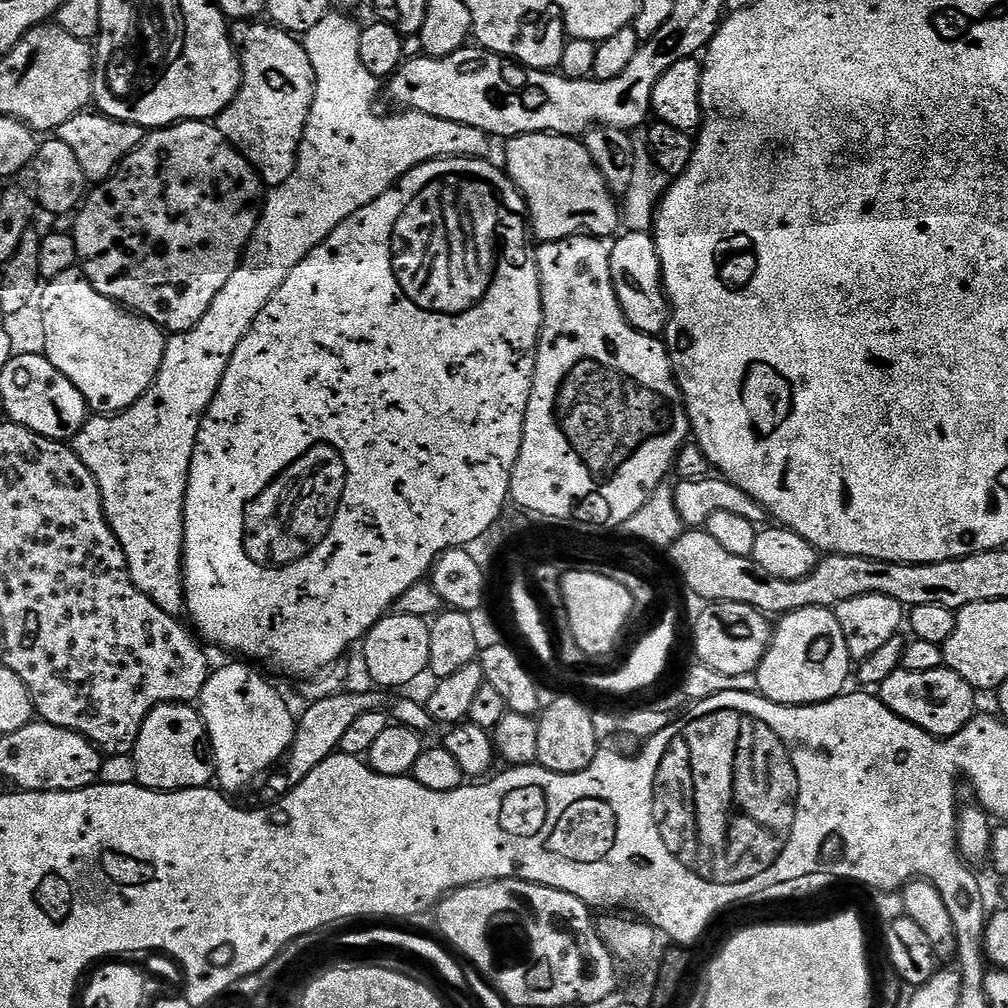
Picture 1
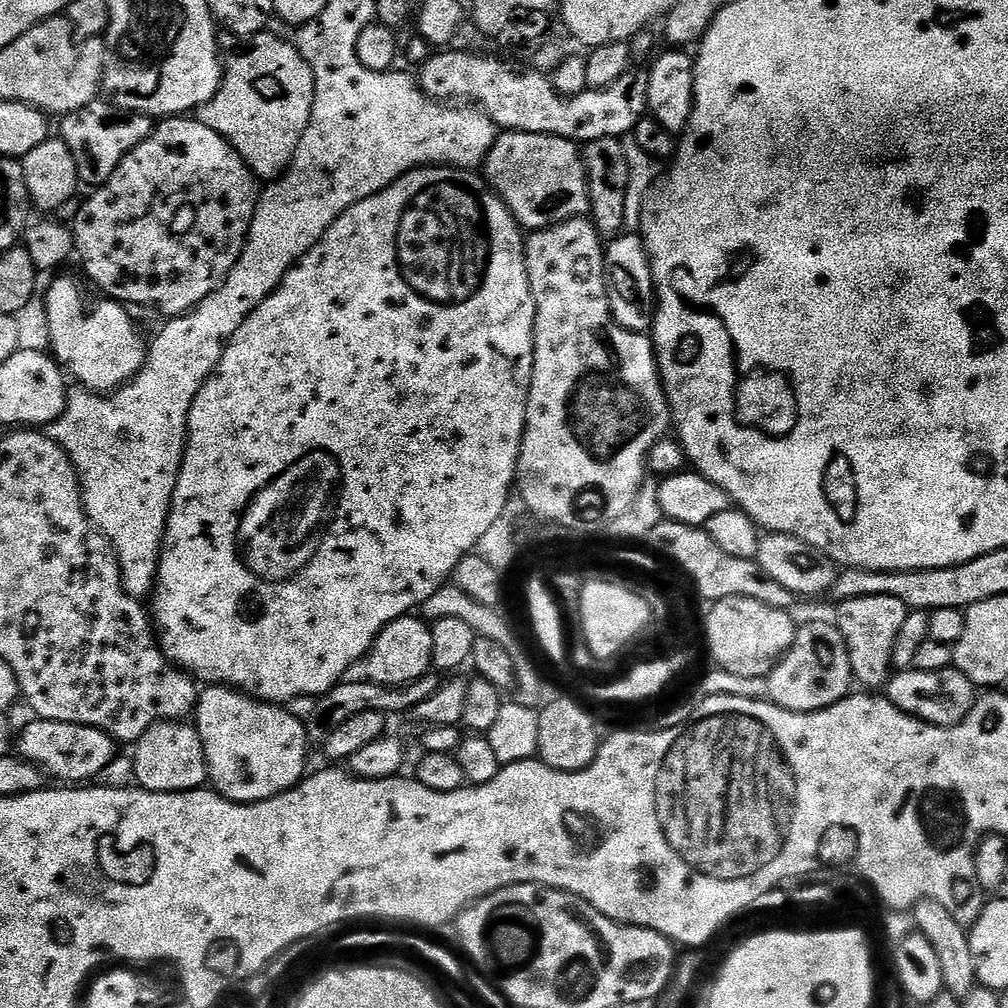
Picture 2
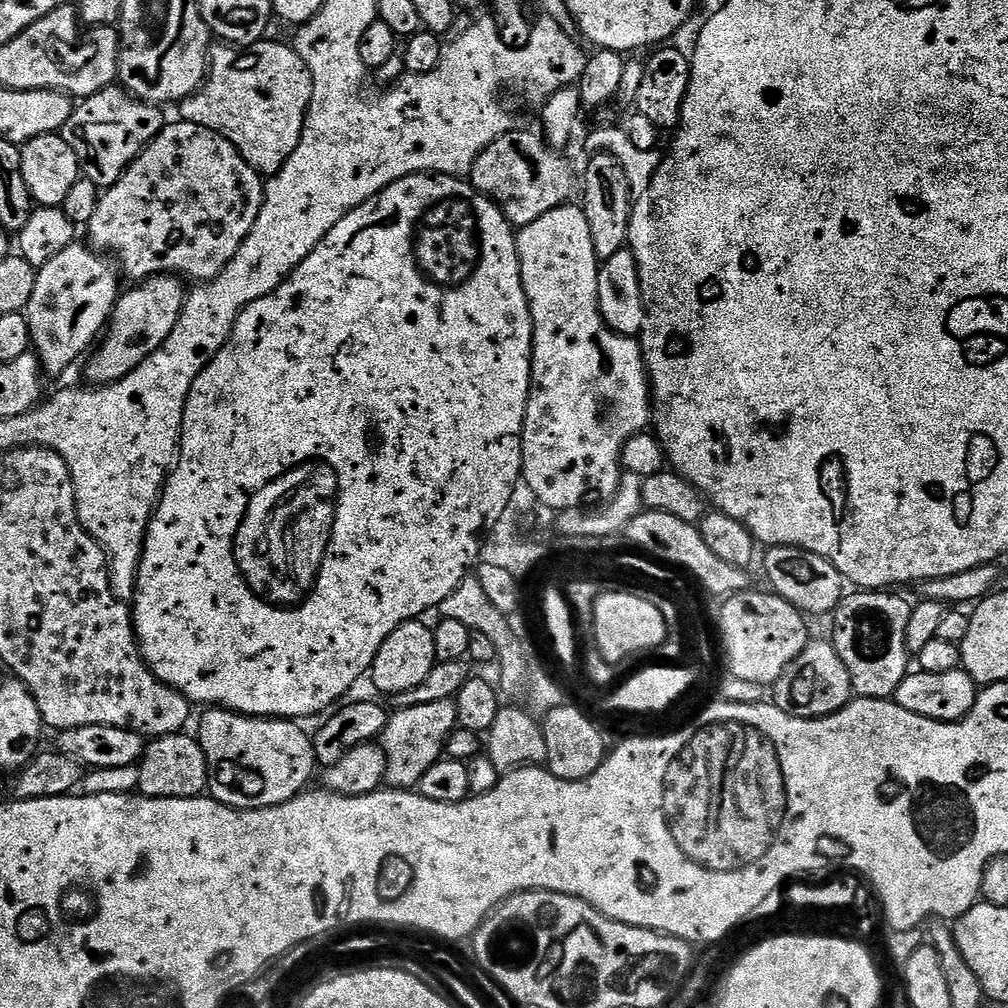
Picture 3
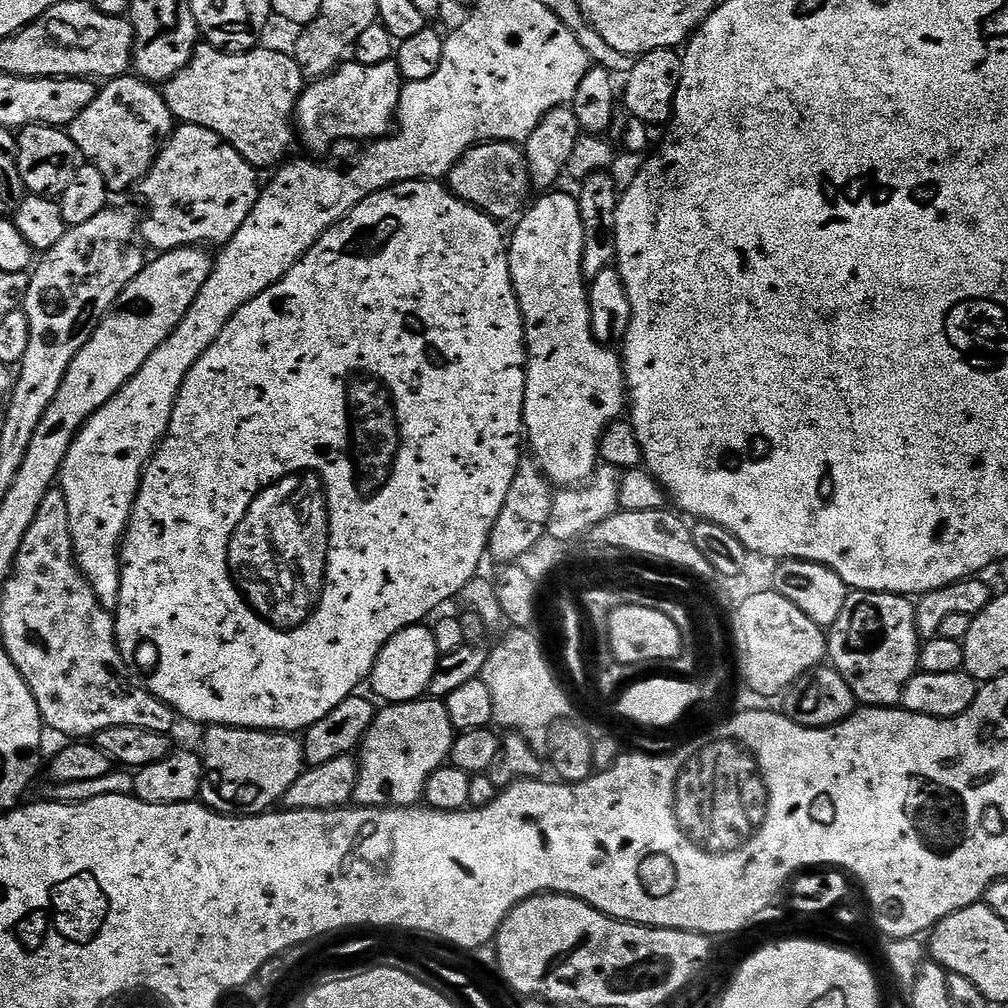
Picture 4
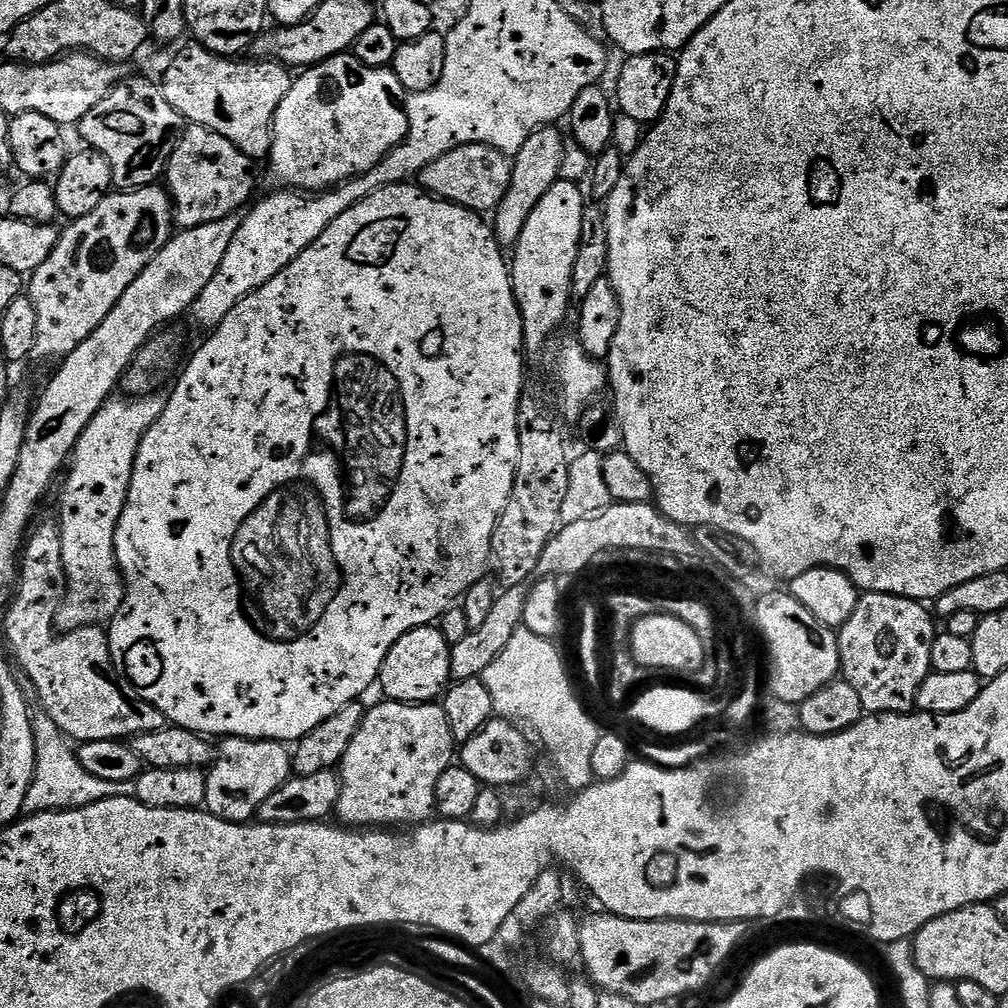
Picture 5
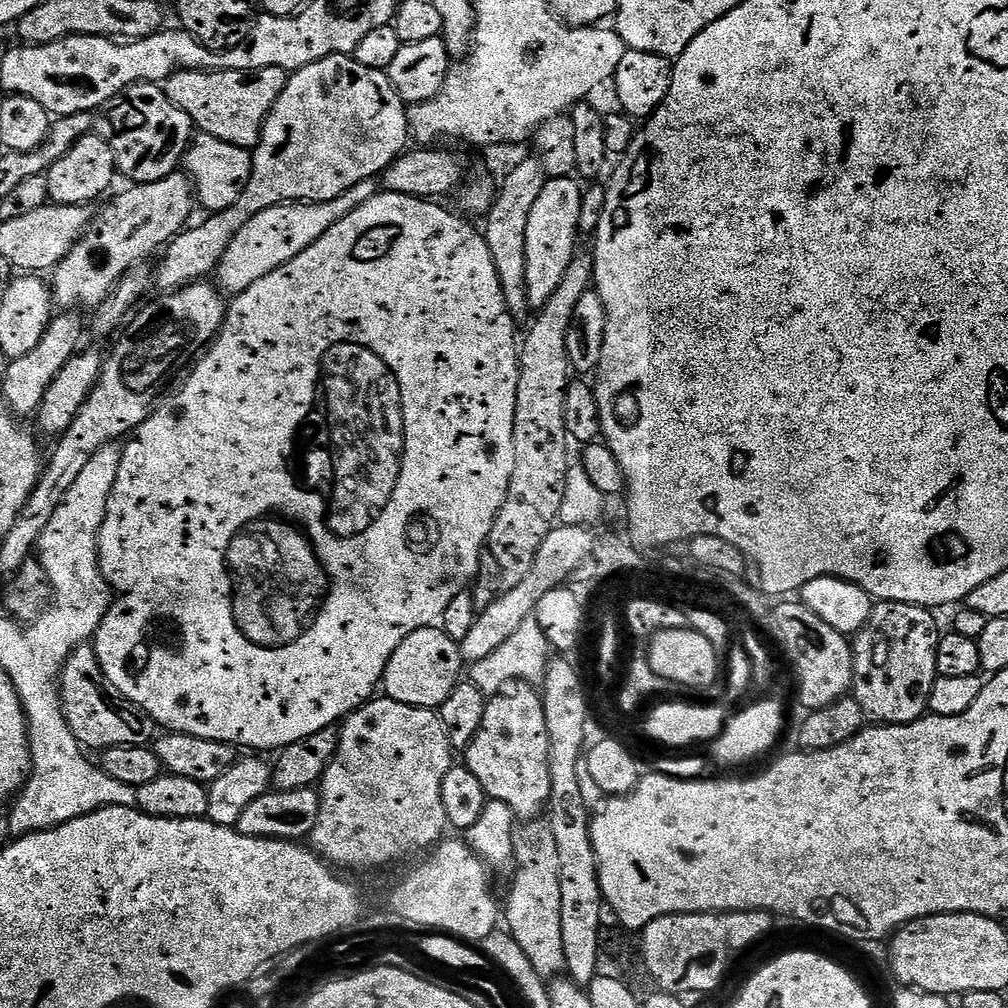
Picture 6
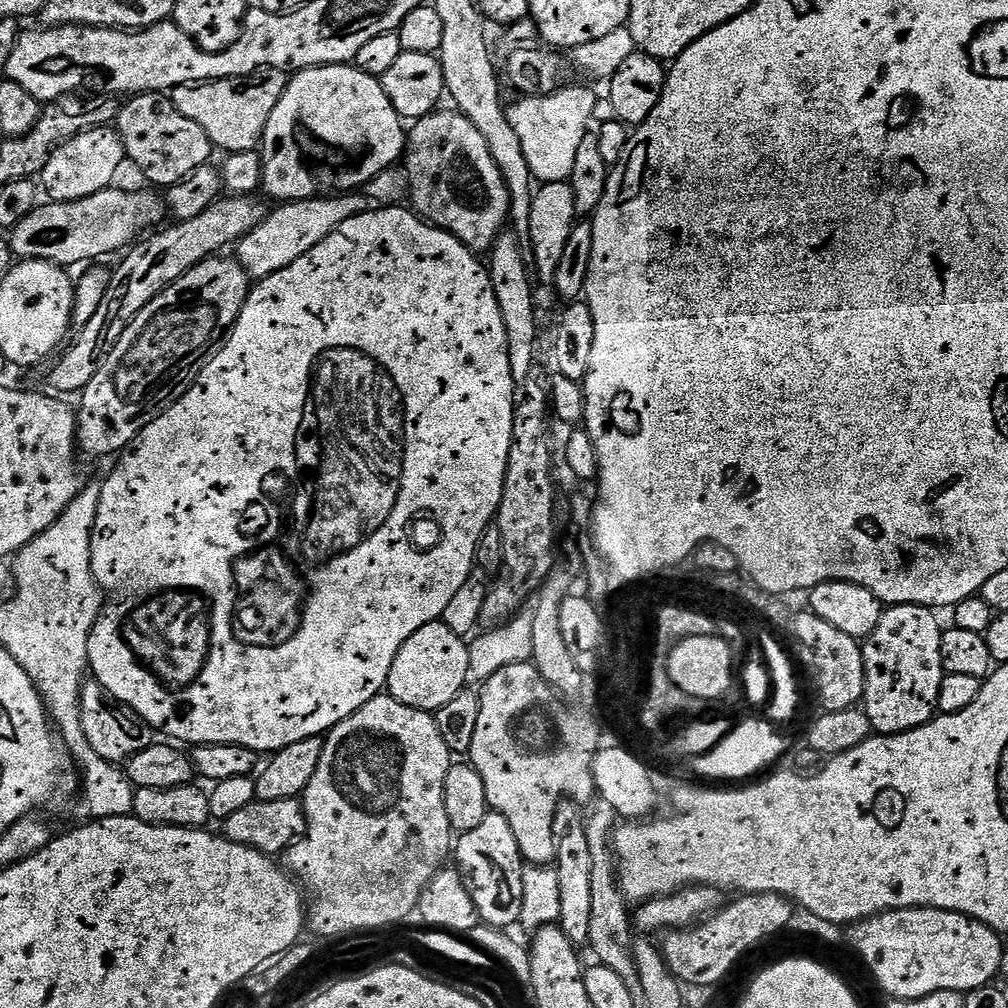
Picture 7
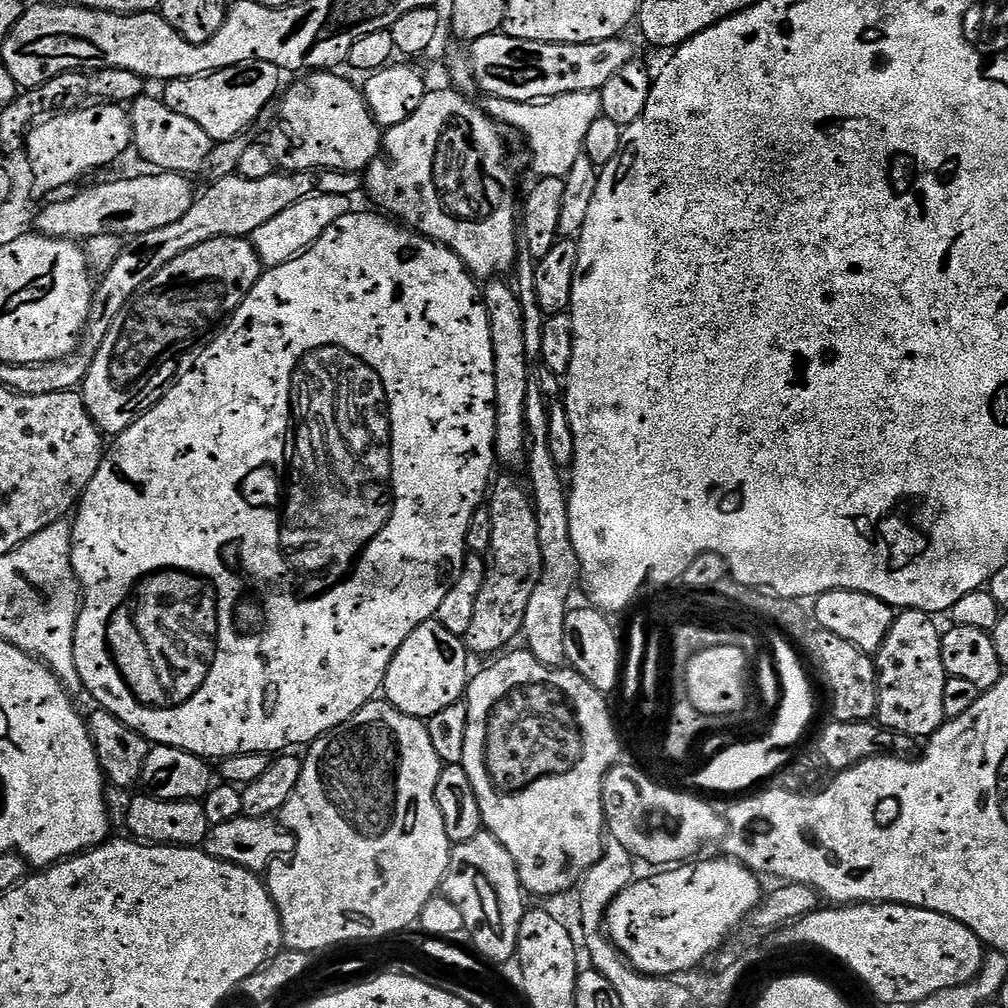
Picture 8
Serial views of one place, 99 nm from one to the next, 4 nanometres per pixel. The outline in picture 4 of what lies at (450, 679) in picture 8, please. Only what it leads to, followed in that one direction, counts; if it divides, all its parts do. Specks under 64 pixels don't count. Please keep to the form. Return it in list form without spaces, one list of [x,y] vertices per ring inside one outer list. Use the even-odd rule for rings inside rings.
[[[423,623],[411,624],[382,646],[372,667],[370,685],[388,704],[411,704],[428,692],[436,667],[440,665],[440,657],[431,627]]]

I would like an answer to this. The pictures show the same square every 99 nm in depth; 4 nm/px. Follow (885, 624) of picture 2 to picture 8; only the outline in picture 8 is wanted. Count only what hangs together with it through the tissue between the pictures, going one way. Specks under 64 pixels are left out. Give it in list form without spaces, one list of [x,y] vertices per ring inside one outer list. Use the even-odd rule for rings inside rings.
[[[917,608],[901,611],[893,619],[890,630],[882,642],[880,651],[875,653],[876,677],[878,678],[878,706],[875,719],[879,727],[902,736],[930,738],[946,723],[940,716],[940,696],[944,697],[949,674],[942,666],[942,628],[935,624],[933,617]]]

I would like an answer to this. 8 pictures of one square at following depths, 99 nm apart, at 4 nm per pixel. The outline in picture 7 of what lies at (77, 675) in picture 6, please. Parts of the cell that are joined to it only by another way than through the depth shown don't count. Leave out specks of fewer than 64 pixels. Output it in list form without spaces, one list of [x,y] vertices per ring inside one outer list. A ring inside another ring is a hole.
[[[94,678],[85,679],[80,687],[80,721],[82,734],[86,734],[86,742],[90,742],[90,750],[117,766],[131,760],[154,742],[154,729],[134,710],[115,700]]]

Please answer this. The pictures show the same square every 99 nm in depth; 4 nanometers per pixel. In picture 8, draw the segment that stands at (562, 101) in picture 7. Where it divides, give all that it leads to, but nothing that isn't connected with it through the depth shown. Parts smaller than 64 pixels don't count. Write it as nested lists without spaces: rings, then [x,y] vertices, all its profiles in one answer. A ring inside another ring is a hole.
[[[571,92],[562,94],[558,98],[535,100],[532,104],[530,102],[510,102],[510,98],[498,98],[497,96],[488,96],[485,101],[482,106],[497,125],[503,126],[505,129],[507,129],[506,127],[513,128],[514,131],[521,132],[528,139],[528,148],[532,151],[532,168],[536,171],[537,177],[568,176],[574,162],[578,162],[578,158],[584,155],[584,143],[590,125],[602,114],[602,98],[599,92]]]

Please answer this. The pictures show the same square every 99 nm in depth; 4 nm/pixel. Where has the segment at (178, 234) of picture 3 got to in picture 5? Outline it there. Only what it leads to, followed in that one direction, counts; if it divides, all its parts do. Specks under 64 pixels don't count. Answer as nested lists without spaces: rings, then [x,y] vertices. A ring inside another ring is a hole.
[[[188,124],[166,169],[166,187],[172,198],[175,227],[180,230],[197,228],[237,215],[239,208],[252,196],[252,168],[254,161],[242,154],[234,142],[226,142],[222,134],[206,130],[206,126]]]

